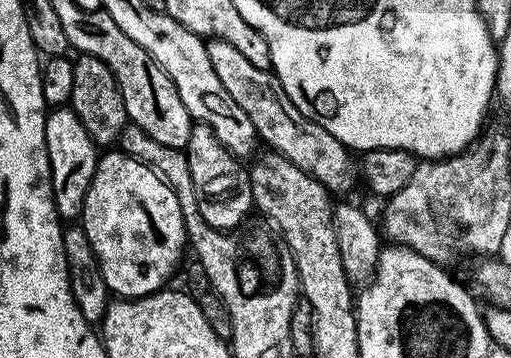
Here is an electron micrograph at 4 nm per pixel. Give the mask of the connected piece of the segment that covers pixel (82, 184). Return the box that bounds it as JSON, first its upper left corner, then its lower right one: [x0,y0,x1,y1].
[44,107,99,222]

